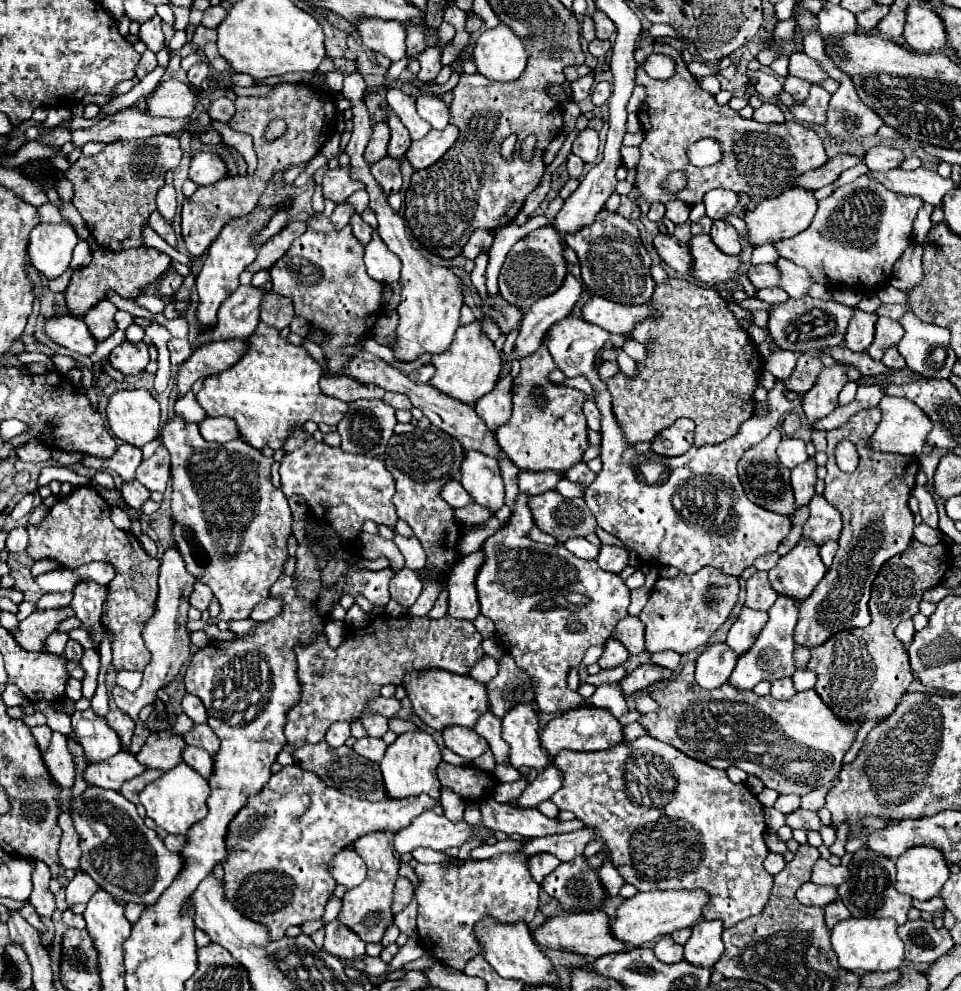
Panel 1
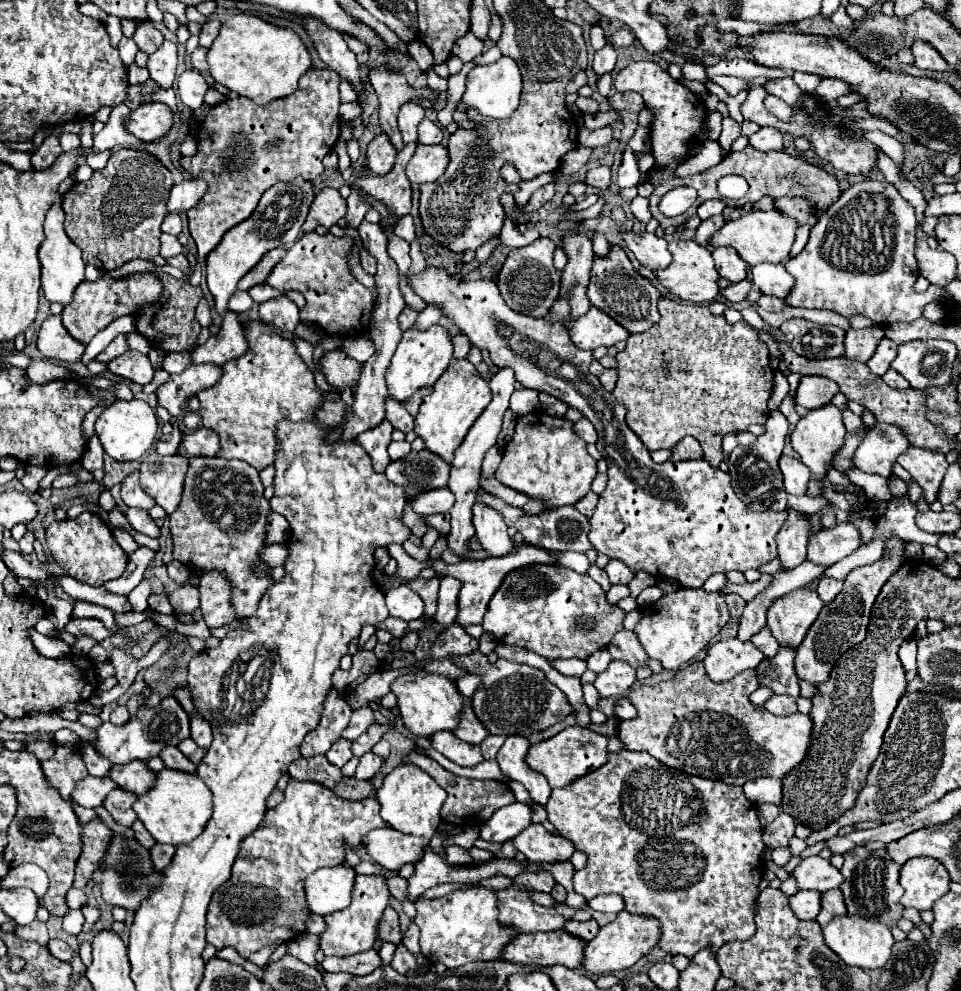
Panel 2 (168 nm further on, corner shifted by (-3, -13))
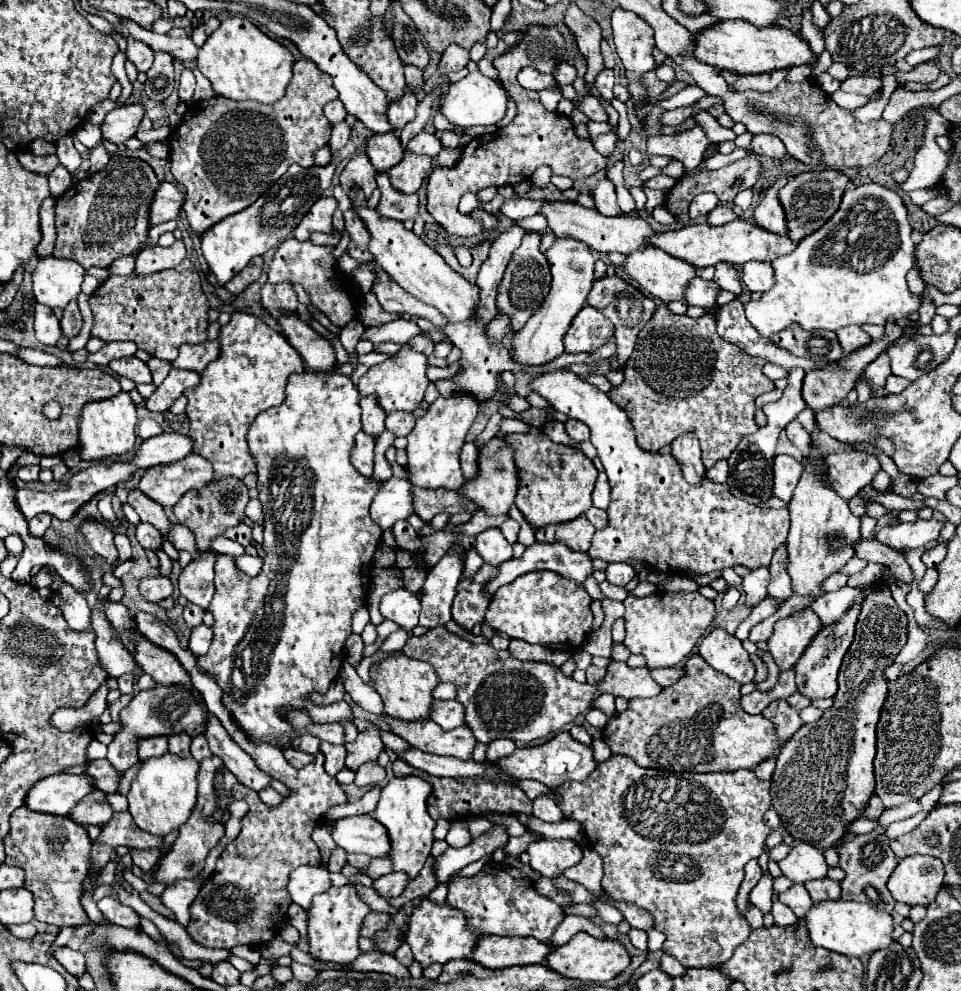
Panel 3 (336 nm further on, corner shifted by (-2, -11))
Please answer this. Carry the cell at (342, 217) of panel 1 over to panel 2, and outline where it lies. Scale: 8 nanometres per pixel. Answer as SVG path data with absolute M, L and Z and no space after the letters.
M359 190L351 192L351 196L347 198L347 204L349 204L349 210L347 210L347 216L345 216L345 220L347 220L345 230L355 230L363 222L365 214L369 210L369 204L359 200Z

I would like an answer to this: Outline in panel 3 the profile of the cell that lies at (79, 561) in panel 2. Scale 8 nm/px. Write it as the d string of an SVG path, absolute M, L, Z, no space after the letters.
M86 522L80 532L86 536L92 552L96 552L106 564L114 564L118 560L118 552L114 546L114 532L98 522Z

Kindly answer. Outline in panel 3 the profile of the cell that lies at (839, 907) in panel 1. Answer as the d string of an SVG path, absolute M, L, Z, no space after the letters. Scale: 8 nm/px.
M830 878L808 880L808 882L804 882L804 886L806 886L806 890L814 902L838 900L840 898L840 882L834 882Z

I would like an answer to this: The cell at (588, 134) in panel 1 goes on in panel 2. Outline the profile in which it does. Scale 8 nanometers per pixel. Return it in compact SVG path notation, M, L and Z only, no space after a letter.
M597 166L597 168L593 168L593 170L587 172L585 182L589 186L605 190L605 188L609 188L609 182L611 182L611 170L607 166Z

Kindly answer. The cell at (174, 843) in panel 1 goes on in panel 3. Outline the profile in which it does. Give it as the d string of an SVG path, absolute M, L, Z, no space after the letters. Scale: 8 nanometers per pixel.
M152 848L152 850L130 850L130 856L132 856L132 864L138 866L140 870L150 870L158 860L160 856L160 848Z

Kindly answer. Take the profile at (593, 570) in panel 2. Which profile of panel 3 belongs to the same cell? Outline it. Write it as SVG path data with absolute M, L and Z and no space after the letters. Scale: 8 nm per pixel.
M602 582L600 584L600 590L612 598L612 600L618 600L618 602L624 602L628 598L628 590L626 588L620 588L620 586L612 586L610 582Z

